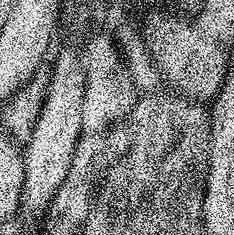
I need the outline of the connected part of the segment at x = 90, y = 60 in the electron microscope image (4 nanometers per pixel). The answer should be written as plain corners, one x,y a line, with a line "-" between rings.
103,35
88,38
86,40
87,44
84,49
81,49
82,63
84,65
84,95
83,95
83,106
82,106
82,130
86,132
90,131
103,131
108,128
111,124
117,123
118,120
122,119
123,116
126,116
127,113
134,108
135,104
139,98
139,88
135,84
127,65
123,60
119,48
114,42
112,36

